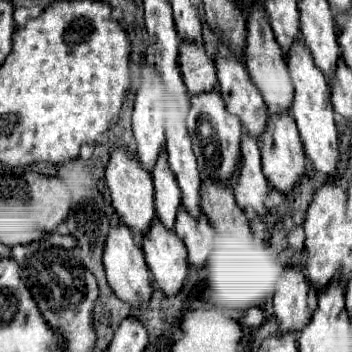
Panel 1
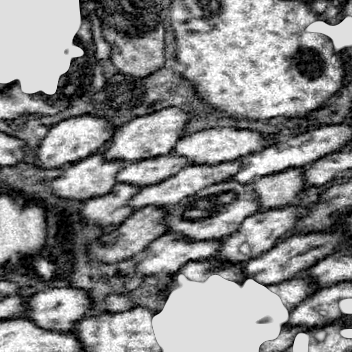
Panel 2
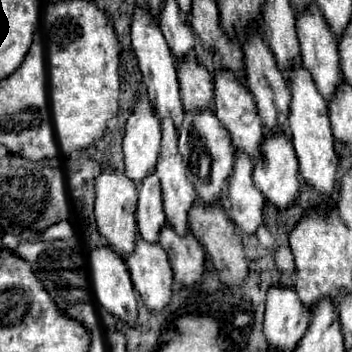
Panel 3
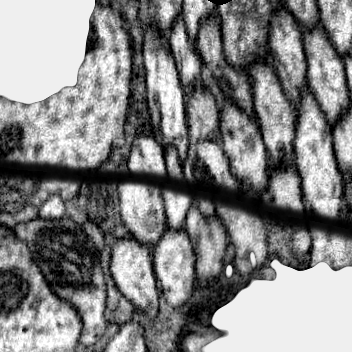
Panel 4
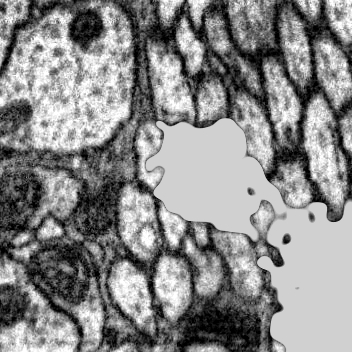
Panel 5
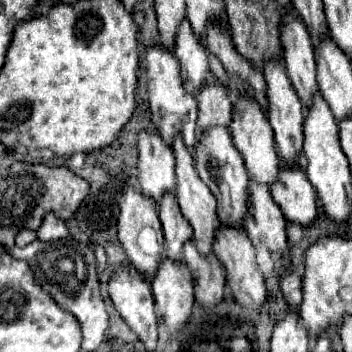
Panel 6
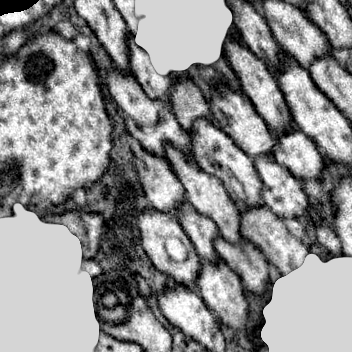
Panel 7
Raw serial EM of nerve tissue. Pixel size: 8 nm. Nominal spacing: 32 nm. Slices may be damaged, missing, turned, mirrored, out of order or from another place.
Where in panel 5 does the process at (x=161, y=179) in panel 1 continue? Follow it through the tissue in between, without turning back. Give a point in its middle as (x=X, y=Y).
(x=175, y=228)

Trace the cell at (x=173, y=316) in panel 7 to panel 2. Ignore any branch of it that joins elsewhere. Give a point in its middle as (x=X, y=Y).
(x=74, y=139)

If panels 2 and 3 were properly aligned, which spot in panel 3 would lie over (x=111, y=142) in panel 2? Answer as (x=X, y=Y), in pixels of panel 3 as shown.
(x=113, y=238)

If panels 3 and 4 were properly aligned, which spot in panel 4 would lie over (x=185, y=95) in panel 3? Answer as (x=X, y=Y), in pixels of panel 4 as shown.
(x=189, y=118)

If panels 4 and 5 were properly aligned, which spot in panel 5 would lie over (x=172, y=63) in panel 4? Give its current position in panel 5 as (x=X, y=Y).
(x=176, y=47)

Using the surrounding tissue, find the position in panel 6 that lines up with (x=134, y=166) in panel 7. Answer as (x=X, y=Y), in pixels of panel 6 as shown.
(x=141, y=151)

